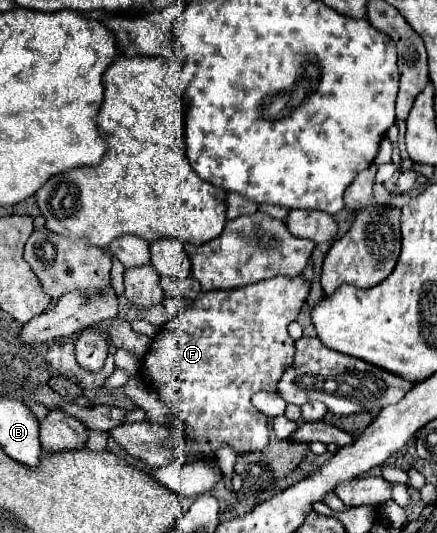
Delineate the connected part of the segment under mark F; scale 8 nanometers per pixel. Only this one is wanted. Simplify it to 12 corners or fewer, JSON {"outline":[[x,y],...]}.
{"outline":[[311,285],[199,293],[143,363],[199,455],[269,443],[251,405]]}

